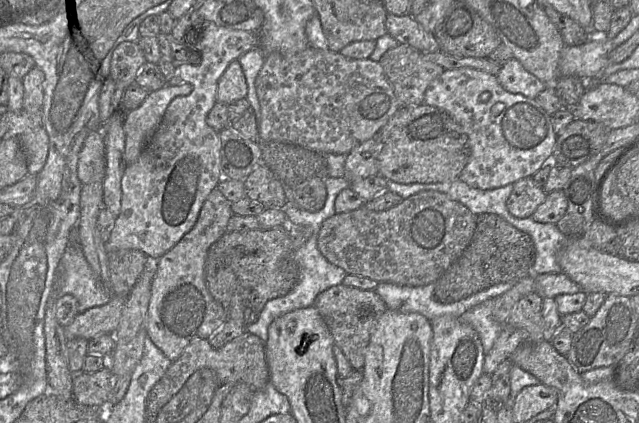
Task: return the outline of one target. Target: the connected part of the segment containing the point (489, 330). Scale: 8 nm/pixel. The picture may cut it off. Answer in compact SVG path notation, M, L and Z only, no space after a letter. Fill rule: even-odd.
M488 299L459 317L478 333L485 354L491 350L503 327L493 318L493 308L494 299Z

